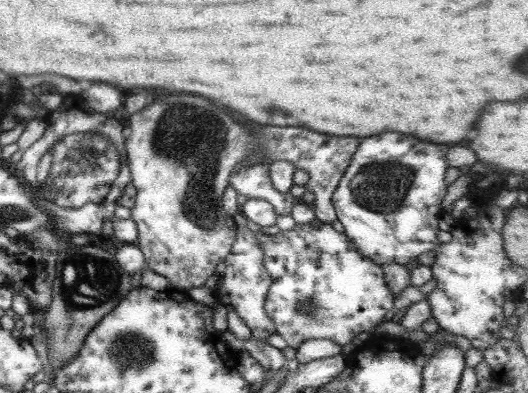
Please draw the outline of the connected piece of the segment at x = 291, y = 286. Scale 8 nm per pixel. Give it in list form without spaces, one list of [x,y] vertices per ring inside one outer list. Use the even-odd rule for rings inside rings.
[[[313,219],[275,235],[268,235],[265,231],[254,234],[261,244],[263,266],[270,276],[265,315],[273,323],[274,333],[287,343],[287,348],[296,350],[301,342],[313,339],[329,340],[342,347],[353,342],[356,335],[371,336],[377,324],[392,309],[394,298],[385,284],[382,267],[360,255],[345,234],[335,231],[330,224]]]

